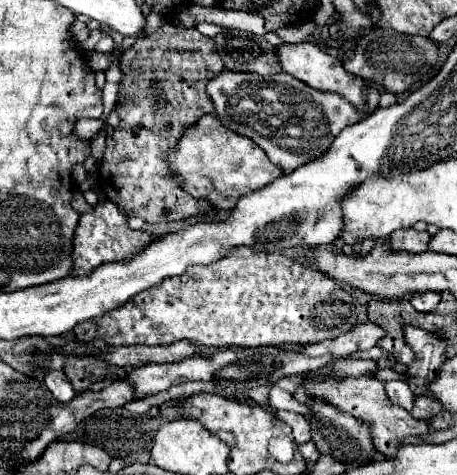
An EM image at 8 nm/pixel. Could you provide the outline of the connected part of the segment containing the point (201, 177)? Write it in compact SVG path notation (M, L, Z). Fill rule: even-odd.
M206 114L202 116L196 124L192 126L186 126L184 128L184 134L180 134L178 142L172 146L172 150L168 152L168 166L172 170L172 174L182 182L182 188L192 194L194 198L198 200L206 200L210 202L214 208L218 210L232 210L236 200L244 194L250 194L254 190L260 190L262 186L270 184L272 180L276 180L282 172L280 166L272 164L268 160L268 156L264 154L264 150L256 144L252 144L250 138L244 138L244 136L238 136L234 132L228 132L214 114Z

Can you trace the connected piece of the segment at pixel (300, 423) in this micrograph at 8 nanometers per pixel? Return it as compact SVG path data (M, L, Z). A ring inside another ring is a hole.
M278 410L276 412L276 418L280 418L282 422L286 422L292 428L292 434L294 434L296 444L304 444L304 442L310 440L310 424L308 424L308 420L304 416L300 416L296 412Z

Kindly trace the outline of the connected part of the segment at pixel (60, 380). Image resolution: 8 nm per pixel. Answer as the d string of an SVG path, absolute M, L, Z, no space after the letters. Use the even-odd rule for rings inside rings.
M52 370L46 374L44 378L44 384L46 388L54 394L56 400L60 400L62 404L68 404L68 400L72 400L76 396L72 384L68 384L68 378L64 376L62 370Z

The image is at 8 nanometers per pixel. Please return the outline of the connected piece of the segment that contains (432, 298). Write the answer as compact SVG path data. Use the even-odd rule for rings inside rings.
M416 292L410 302L418 312L432 312L440 302L440 294L436 294L436 292Z

